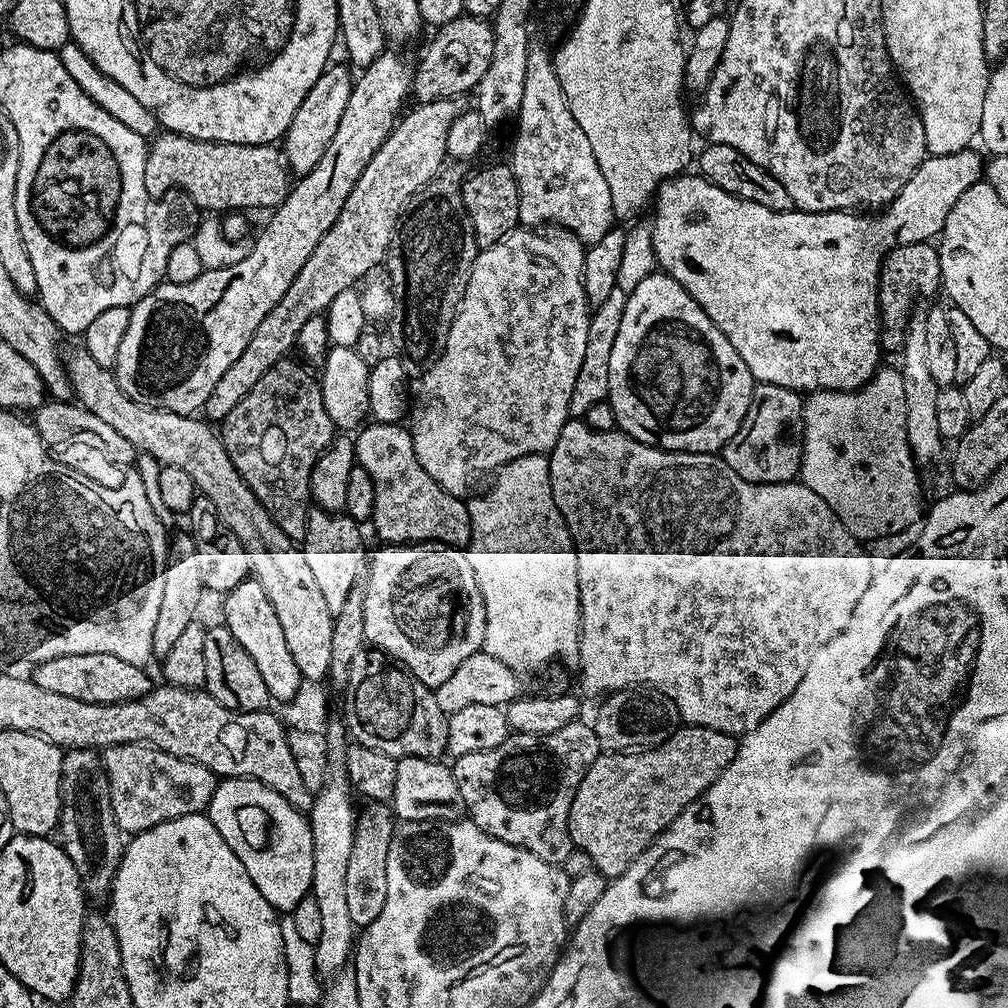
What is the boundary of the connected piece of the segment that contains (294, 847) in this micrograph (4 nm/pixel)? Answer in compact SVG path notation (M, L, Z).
M224 778L216 785L206 815L214 822L218 834L222 834L226 846L230 846L234 854L238 854L242 866L246 866L246 870L252 875L254 886L258 886L262 898L266 898L266 902L270 902L273 908L284 914L291 913L298 902L309 895L314 874L314 854L308 817L303 811L296 809L286 798L282 798L282 795L260 780Z

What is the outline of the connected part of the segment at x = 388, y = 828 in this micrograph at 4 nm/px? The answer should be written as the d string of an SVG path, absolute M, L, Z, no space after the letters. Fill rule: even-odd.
M384 802L367 803L359 811L354 838L354 847L350 854L350 863L346 866L345 897L350 920L357 928L368 927L382 912L386 902L386 862L389 842L395 831L394 814Z

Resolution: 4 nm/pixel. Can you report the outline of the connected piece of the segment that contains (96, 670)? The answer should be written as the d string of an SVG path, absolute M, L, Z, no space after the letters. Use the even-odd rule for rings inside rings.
M66 654L62 658L39 661L33 668L36 669L30 672L30 676L38 686L54 690L54 694L63 694L65 698L78 698L78 702L126 702L142 698L154 687L154 681L144 668L134 666L134 662L125 662L120 655L114 654Z

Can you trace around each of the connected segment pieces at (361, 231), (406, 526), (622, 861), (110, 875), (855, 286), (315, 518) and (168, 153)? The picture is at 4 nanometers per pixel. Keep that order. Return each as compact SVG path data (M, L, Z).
M456 100L416 104L397 120L386 142L382 142L374 158L366 162L362 178L354 182L354 190L350 190L350 198L346 198L346 206L342 206L338 222L334 222L334 226L322 234L322 242L314 246L310 258L306 258L306 266L298 270L298 278L294 278L286 294L278 298L278 306L274 306L274 310L270 310L270 314L258 322L258 330L254 330L254 338L246 342L242 358L238 358L238 362L234 362L234 366L230 366L230 370L218 378L218 386L214 386L202 409L209 421L224 421L230 410L234 410L234 406L238 406L238 402L242 402L242 398L254 390L258 378L262 378L270 366L285 359L295 349L298 330L302 330L306 322L327 312L330 302L334 302L334 297L342 294L342 290L359 285L371 268L383 262L384 255L386 260L396 239L404 207L410 198L414 198L414 194L418 194L418 190L441 175L443 168L440 167L448 156L447 131L462 111L461 105L458 105Z
M368 422L355 433L356 464L370 474L374 488L374 506L370 527L381 536L384 544L422 544L432 540L435 544L449 544L455 548L464 548L472 541L472 523L468 513L468 504L461 497L450 494L422 470L418 454L414 454L414 442L411 431L403 423L381 424Z
M682 726L666 742L645 752L601 754L586 770L568 815L573 845L590 854L593 869L606 878L621 876L690 806L736 757L737 737L703 728Z
M69 748L64 752L60 797L62 798L62 810L60 811L58 843L70 858L70 862L74 862L74 870L78 870L78 878L80 879L80 885L84 887L85 897L107 897L112 891L112 883L116 877L116 867L124 856L126 836L125 833L120 831L118 822L114 818L114 810L110 806L108 779L104 773L104 761L97 749Z
M965 150L945 156L928 156L918 166L918 170L912 175L910 182L906 182L906 186L902 186L900 193L879 214L861 214L856 210L850 212L801 212L799 210L775 212L753 200L738 198L734 194L714 186L699 174L693 174L693 176L679 174L665 180L657 188L654 197L656 213L653 214L650 224L655 263L667 276L679 282L696 299L698 306L702 306L702 310L714 322L714 326L718 326L718 330L722 330L722 334L726 334L730 346L734 346L734 350L738 350L742 362L746 362L753 381L793 388L794 391L801 394L811 394L817 390L852 392L855 388L862 387L882 364L880 361L880 356L882 357L880 329L878 327L880 307L876 302L876 286L880 277L880 263L884 260L884 256L890 249L897 248L900 244L923 244L939 237L954 202L958 202L960 195L970 186L981 183L985 172L985 161L983 159L980 161L976 150Z
M313 507L308 514L308 525L302 541L304 557L310 566L314 583L318 585L326 606L333 614L342 610L346 594L350 594L352 587L357 585L356 578L359 574L361 577L366 564L366 552L364 556L364 540L360 537L360 528L361 525L347 514L324 512L317 507Z
M167 130L153 136L148 144L144 177L150 195L164 198L171 188L181 188L187 199L208 214L235 213L246 208L274 210L287 198L290 187L290 173L279 147L223 144Z

